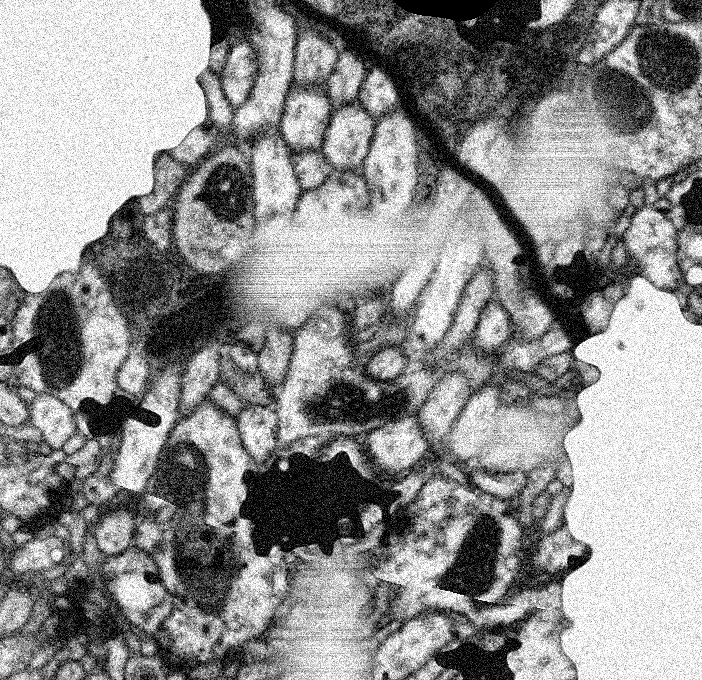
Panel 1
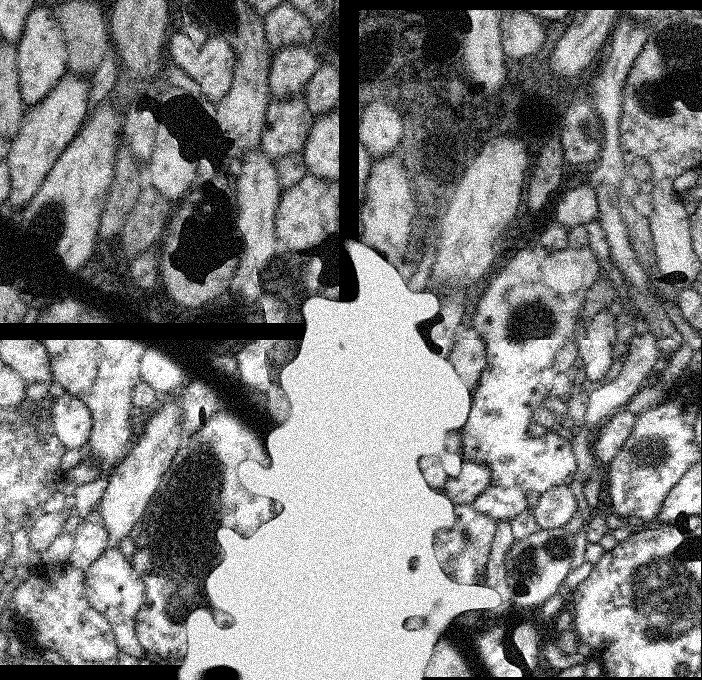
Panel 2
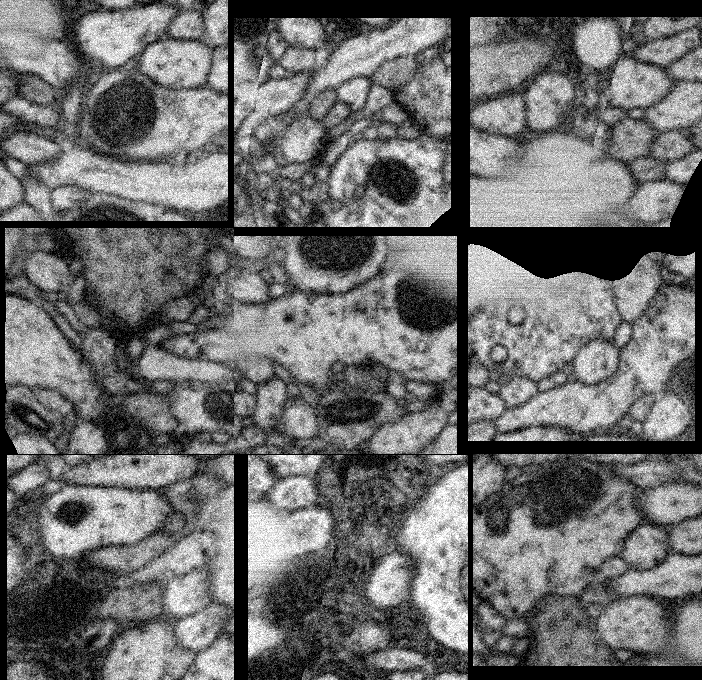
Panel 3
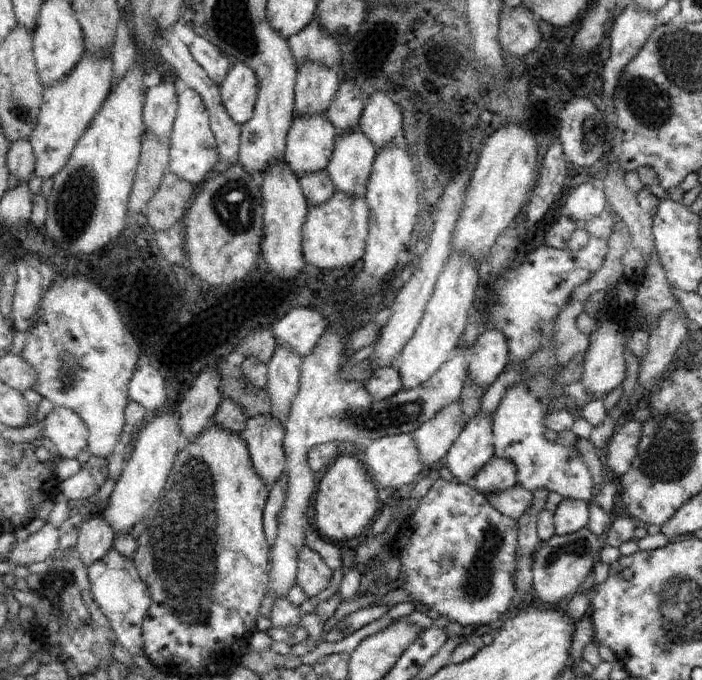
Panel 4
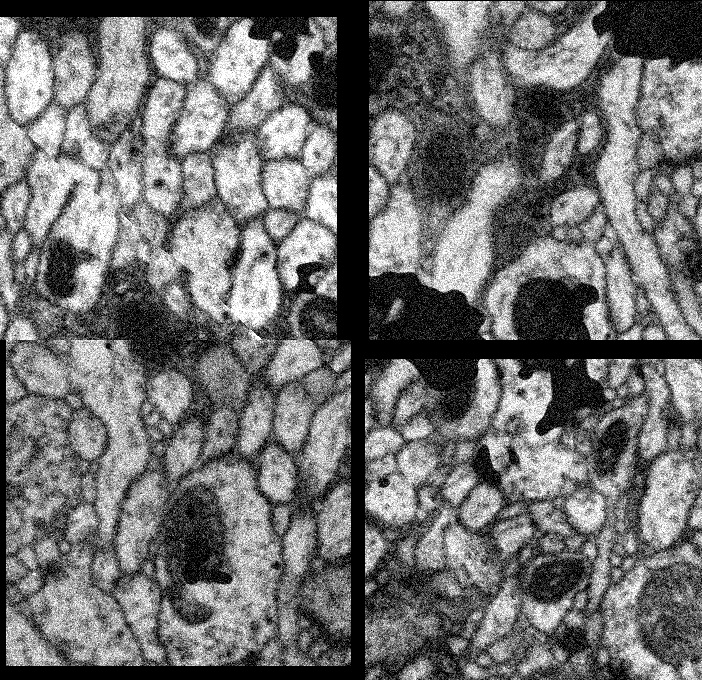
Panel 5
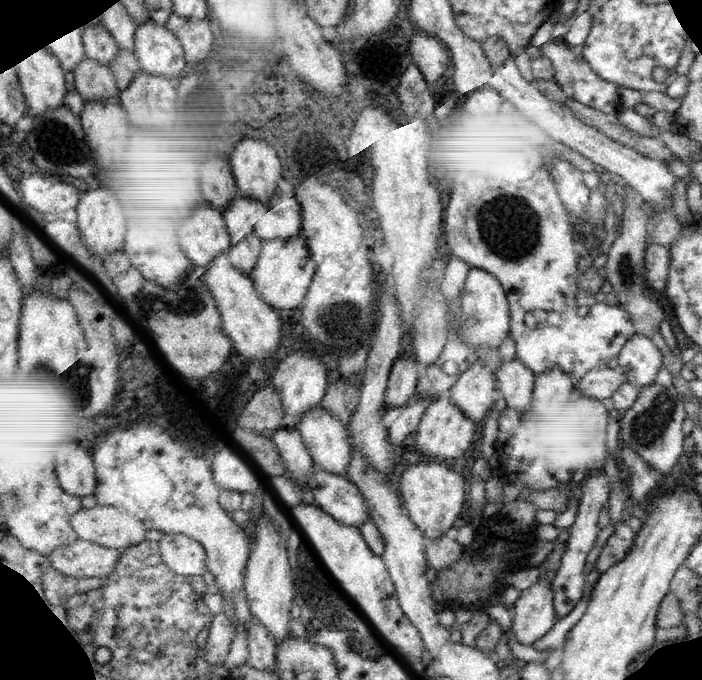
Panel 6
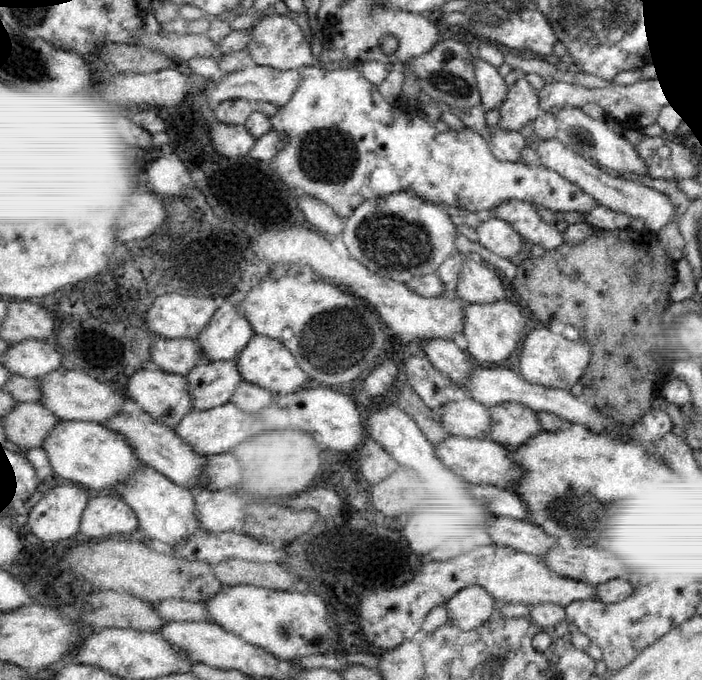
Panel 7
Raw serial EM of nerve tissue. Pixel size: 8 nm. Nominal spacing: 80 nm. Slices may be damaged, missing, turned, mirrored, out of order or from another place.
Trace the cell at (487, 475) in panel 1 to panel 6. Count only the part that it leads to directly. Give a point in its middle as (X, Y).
(602, 382)

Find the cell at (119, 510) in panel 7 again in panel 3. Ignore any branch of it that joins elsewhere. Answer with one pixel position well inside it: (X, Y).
(506, 116)

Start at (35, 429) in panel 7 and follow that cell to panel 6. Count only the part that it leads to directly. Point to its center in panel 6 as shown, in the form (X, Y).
(93, 81)

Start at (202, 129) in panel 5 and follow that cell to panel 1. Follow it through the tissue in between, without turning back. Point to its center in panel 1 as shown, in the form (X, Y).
(239, 79)

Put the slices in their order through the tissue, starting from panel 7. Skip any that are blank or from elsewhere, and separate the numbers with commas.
7, 3, 5, 6, 2, 4, 1

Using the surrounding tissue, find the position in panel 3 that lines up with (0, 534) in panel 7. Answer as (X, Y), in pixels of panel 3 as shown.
(598, 54)

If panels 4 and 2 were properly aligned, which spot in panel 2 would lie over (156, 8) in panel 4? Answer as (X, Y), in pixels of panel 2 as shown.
(143, 11)

